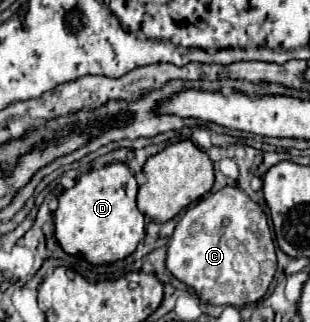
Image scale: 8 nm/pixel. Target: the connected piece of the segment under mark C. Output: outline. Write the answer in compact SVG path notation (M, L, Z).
M225 186L217 194L211 194L197 204L189 206L175 226L173 236L169 238L167 246L167 268L169 272L191 286L201 302L207 304L231 304L231 306L243 306L253 304L261 300L275 276L277 270L277 258L275 258L275 246L271 238L271 230L265 218L265 212L257 202L253 202L241 188L237 186Z

